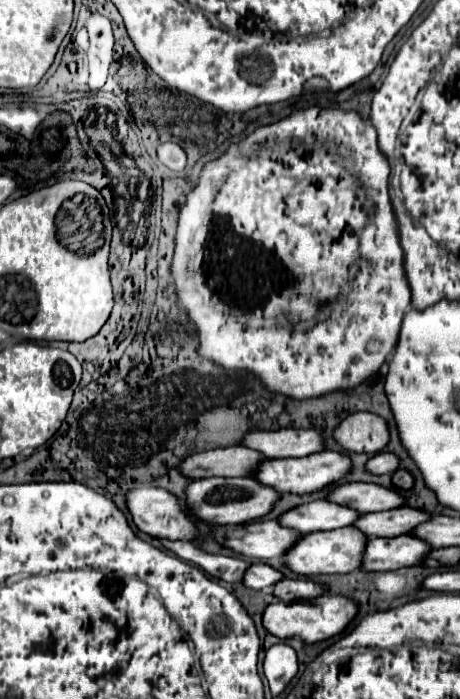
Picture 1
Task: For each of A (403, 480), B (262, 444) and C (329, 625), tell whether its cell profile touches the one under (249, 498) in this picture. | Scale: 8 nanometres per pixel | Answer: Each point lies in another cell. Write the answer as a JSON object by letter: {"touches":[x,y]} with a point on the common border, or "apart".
{"A":"apart","B":"apart","C":"apart"}

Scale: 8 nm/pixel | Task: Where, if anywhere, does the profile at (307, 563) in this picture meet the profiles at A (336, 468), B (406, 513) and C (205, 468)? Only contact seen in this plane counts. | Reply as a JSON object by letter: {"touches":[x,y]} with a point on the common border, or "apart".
{"A":"apart","B":{"touches":[361,530]},"C":"apart"}

